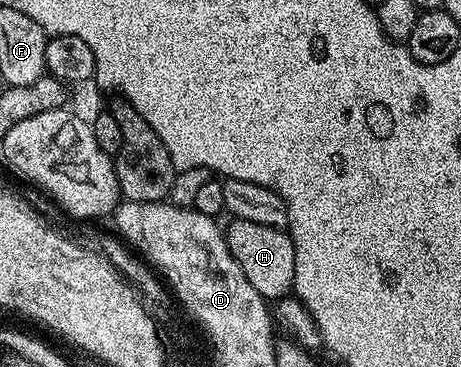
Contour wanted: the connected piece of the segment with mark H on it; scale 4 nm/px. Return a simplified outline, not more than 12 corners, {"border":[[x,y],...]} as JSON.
{"border":[[237,218],[228,248],[265,301],[291,296],[287,230]]}

